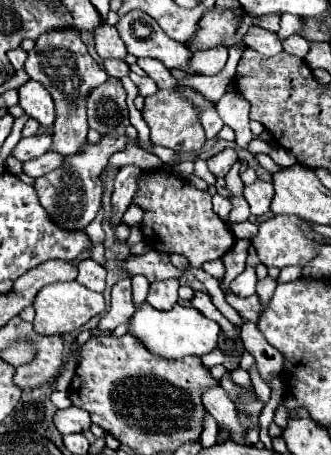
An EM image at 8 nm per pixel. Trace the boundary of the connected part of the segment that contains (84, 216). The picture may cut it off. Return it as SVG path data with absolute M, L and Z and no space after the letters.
M101 135L99 143L95 143L95 145L87 139L83 151L79 153L79 161L77 161L75 155L67 155L63 169L51 171L49 175L35 179L33 189L37 191L37 199L39 199L41 207L47 211L49 219L53 219L53 223L57 223L57 227L61 227L65 231L85 231L85 227L97 217L97 211L101 207L99 175L107 167L109 157L117 151L123 151L127 145L129 145L127 135L121 135L121 137Z

